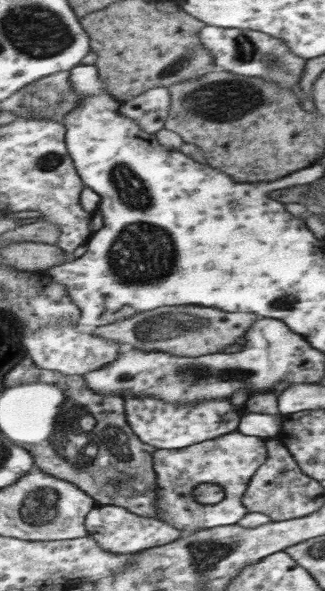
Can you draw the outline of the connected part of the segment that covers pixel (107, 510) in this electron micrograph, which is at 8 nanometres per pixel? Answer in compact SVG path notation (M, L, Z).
M96 505L86 519L89 535L95 538L101 547L117 554L137 554L143 550L161 547L183 537L184 531L159 520L159 518L143 517L131 513L128 509L112 505Z

